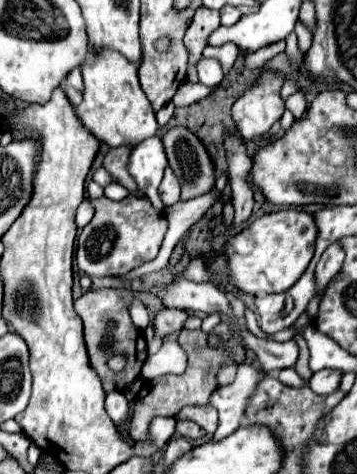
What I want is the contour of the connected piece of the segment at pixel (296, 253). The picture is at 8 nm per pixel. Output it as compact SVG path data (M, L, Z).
M275 211L257 217L241 233L229 237L223 245L227 255L225 281L229 287L257 295L283 293L307 269L315 251L315 221L305 211Z

